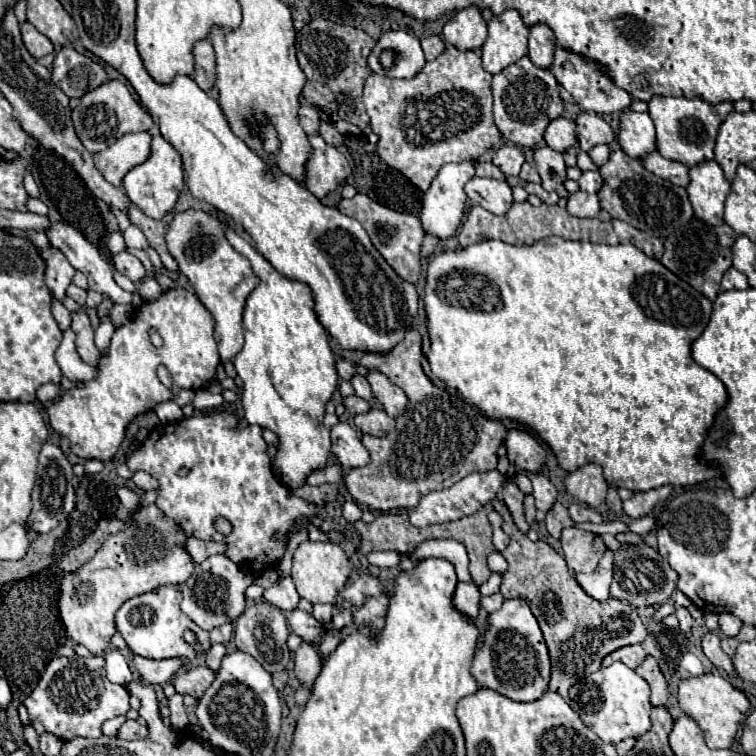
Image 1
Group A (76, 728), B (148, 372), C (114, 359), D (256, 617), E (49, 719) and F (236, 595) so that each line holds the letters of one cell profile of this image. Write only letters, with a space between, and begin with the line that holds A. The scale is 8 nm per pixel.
A E
B C
D
F

